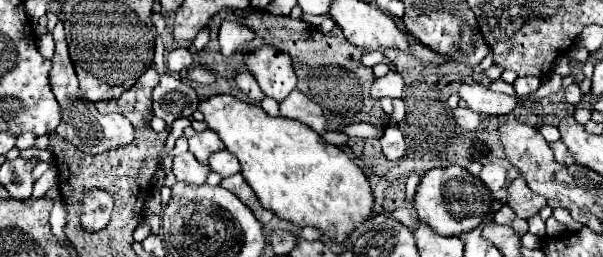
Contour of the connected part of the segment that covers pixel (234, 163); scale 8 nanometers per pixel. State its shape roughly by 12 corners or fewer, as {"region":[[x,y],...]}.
{"region":[[228,150],[212,154],[210,168],[222,178],[240,172]]}

